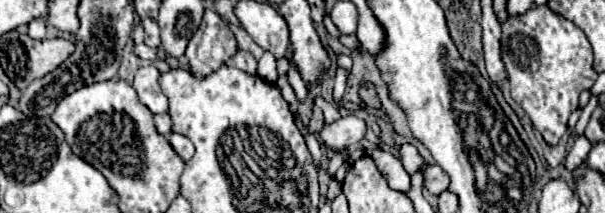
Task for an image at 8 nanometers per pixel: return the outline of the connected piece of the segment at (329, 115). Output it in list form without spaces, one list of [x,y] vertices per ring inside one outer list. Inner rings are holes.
[[[317,97],[314,104],[322,109],[325,123],[329,124],[341,117],[338,108],[333,104],[325,102],[322,97]]]

